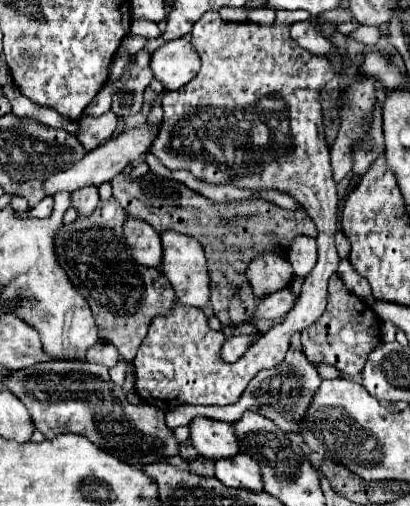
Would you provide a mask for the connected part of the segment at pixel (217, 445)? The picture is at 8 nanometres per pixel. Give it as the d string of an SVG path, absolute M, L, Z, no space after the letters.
M195 418L189 424L189 442L201 456L213 460L229 458L239 452L239 442L231 424L211 418Z

